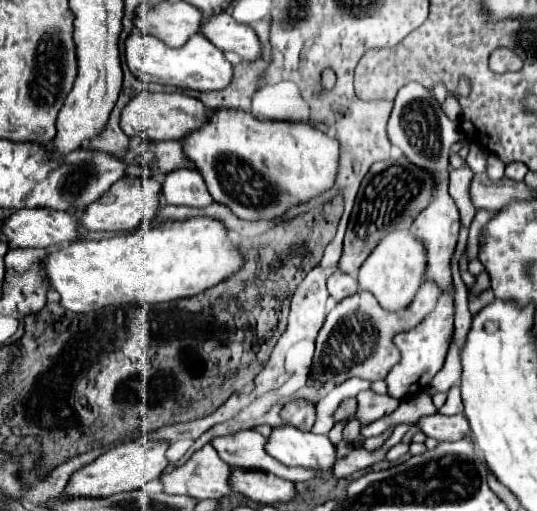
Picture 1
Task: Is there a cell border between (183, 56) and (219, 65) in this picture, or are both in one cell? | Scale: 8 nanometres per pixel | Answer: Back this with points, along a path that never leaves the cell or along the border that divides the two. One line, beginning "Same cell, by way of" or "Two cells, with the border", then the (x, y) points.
Same cell, by way of (201, 60)

